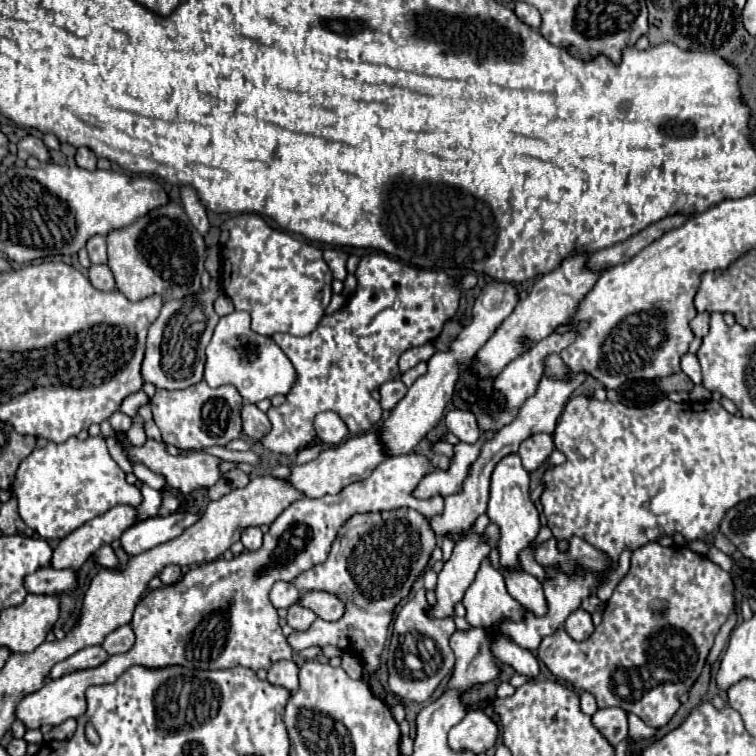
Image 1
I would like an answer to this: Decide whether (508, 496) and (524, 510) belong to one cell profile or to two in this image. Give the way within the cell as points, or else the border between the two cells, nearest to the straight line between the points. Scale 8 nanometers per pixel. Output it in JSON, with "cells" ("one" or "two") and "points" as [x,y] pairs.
{"cells":"one","points":[[513,509]]}

